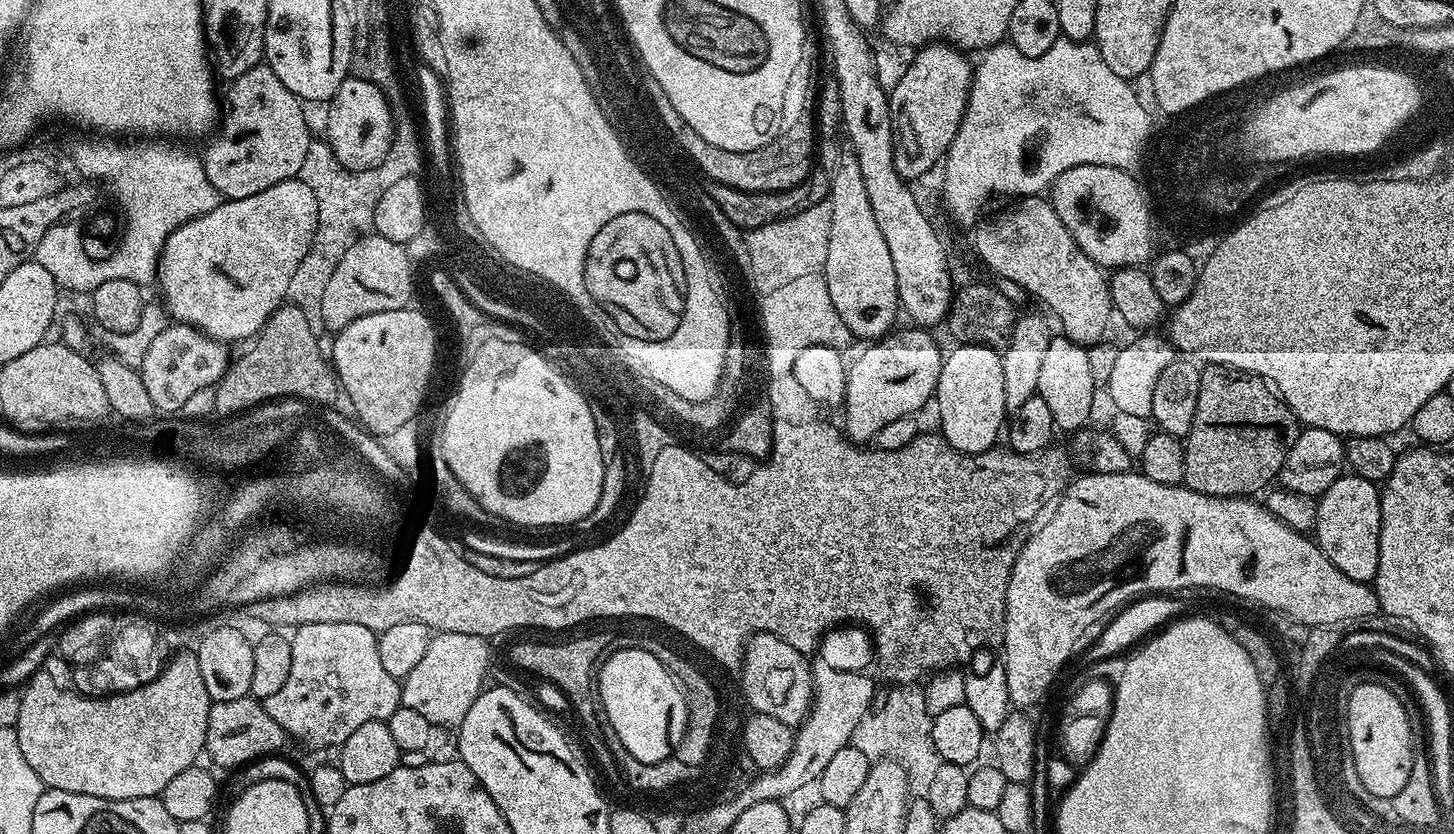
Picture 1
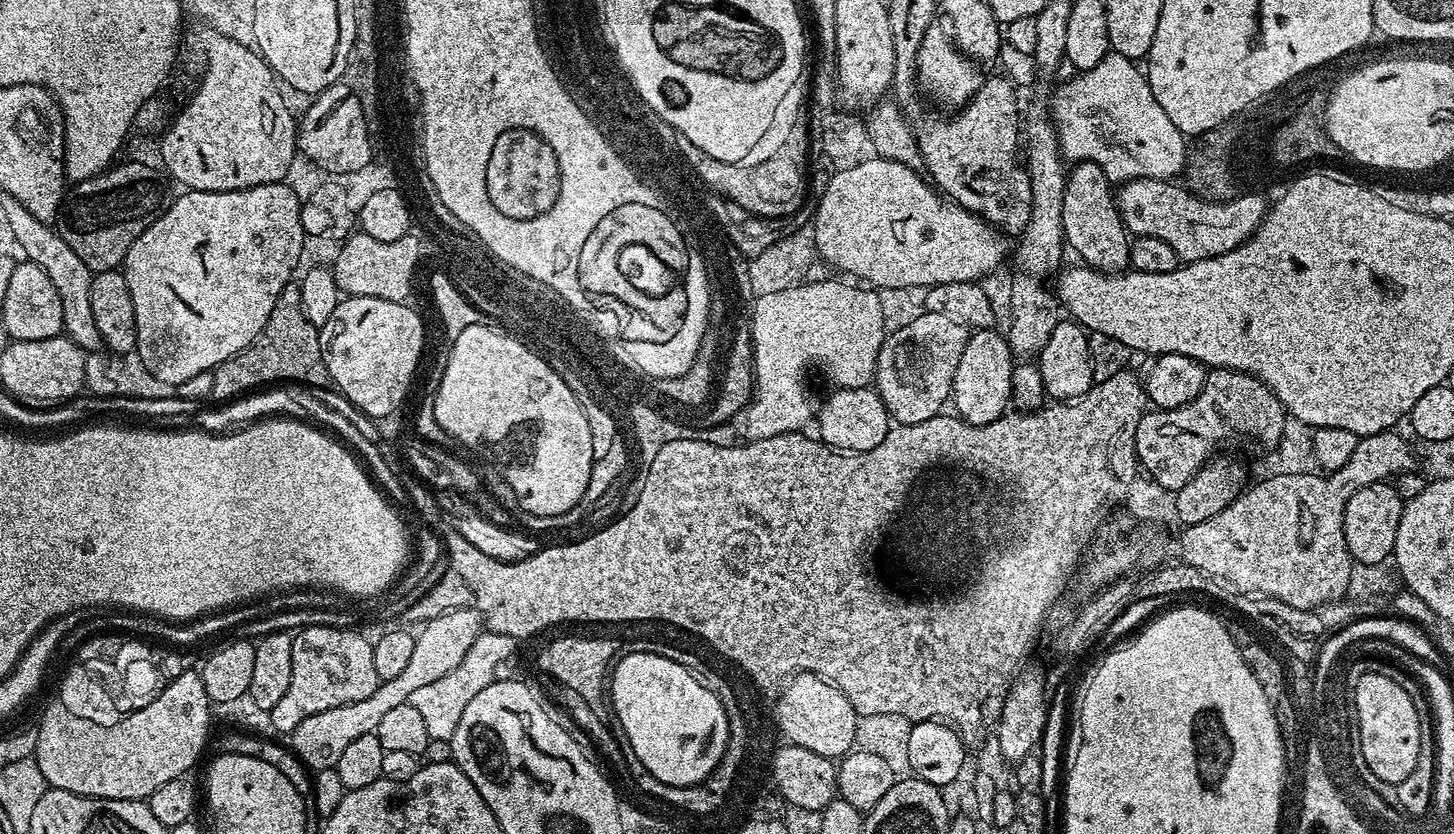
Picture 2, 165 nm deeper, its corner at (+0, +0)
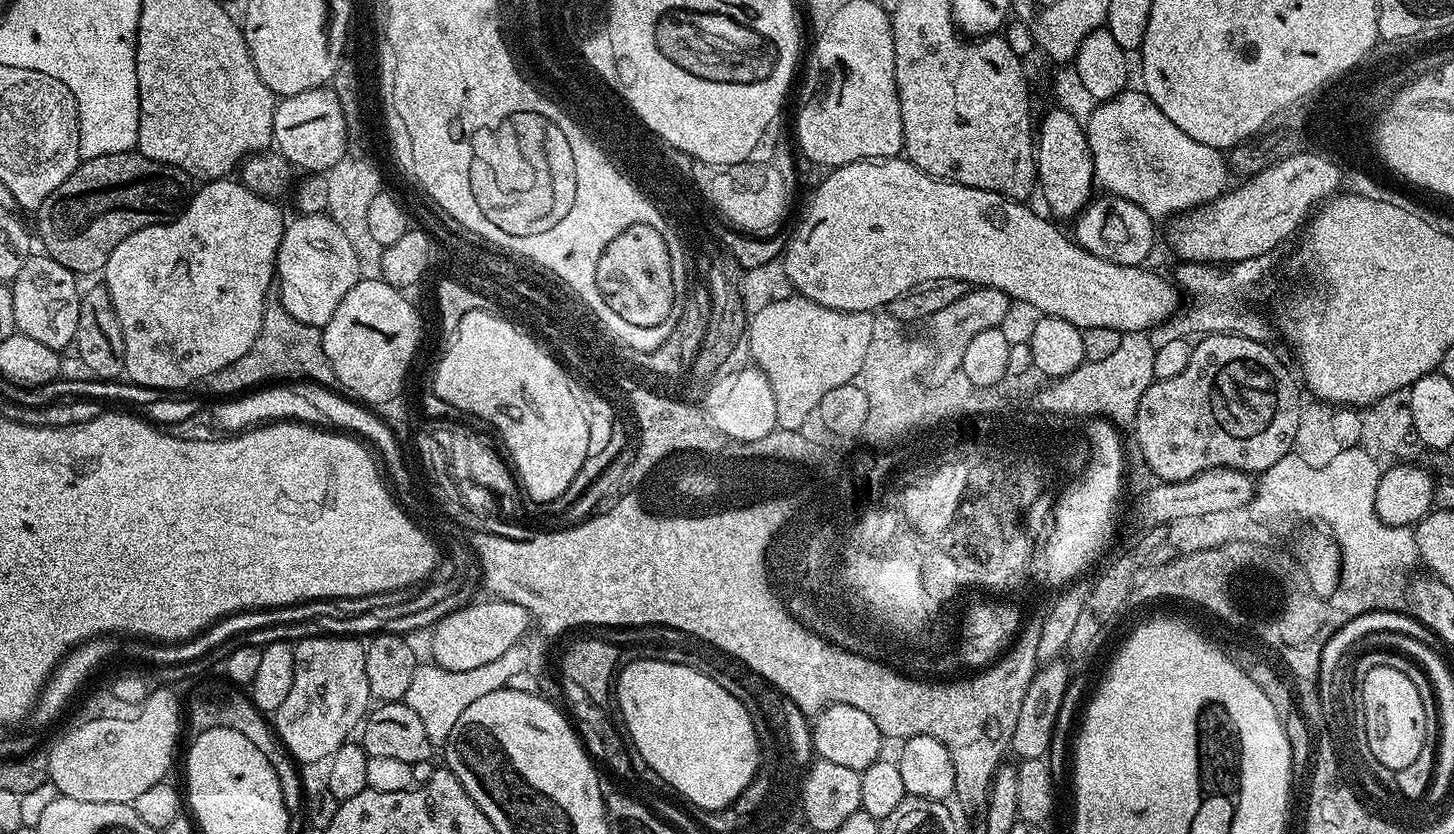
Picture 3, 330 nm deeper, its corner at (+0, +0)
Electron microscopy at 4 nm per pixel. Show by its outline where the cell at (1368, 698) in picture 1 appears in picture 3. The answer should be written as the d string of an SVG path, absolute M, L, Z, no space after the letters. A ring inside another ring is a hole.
M1375 666L1366 674L1361 682L1364 725L1366 726L1366 742L1370 754L1383 768L1395 774L1402 766L1410 766L1414 758L1418 758L1422 744L1426 739L1426 715L1422 708L1422 700L1413 682L1399 670L1387 666Z

